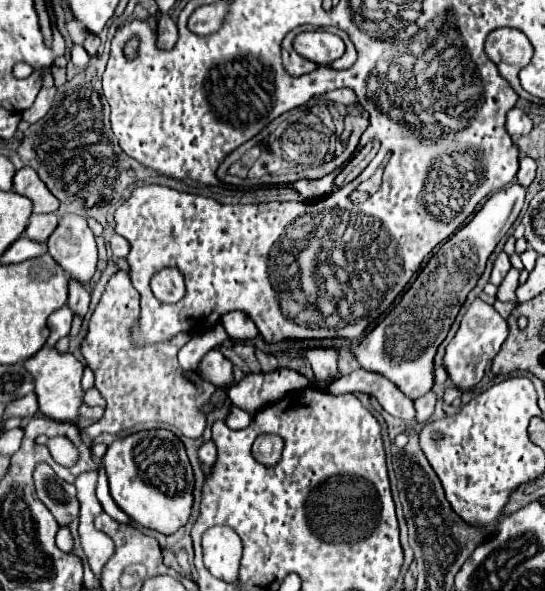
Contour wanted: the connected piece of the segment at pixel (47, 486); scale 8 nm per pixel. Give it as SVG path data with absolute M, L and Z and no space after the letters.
M38 464L38 470L34 472L34 482L38 498L52 512L60 526L66 526L78 518L80 504L74 484L60 480L48 464Z

